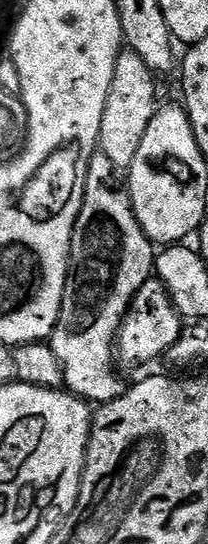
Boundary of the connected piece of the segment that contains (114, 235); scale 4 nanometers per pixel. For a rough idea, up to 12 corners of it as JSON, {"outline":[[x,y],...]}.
{"outline":[[94,155],[47,344],[64,388],[120,397],[115,342],[155,273],[126,182]]}

